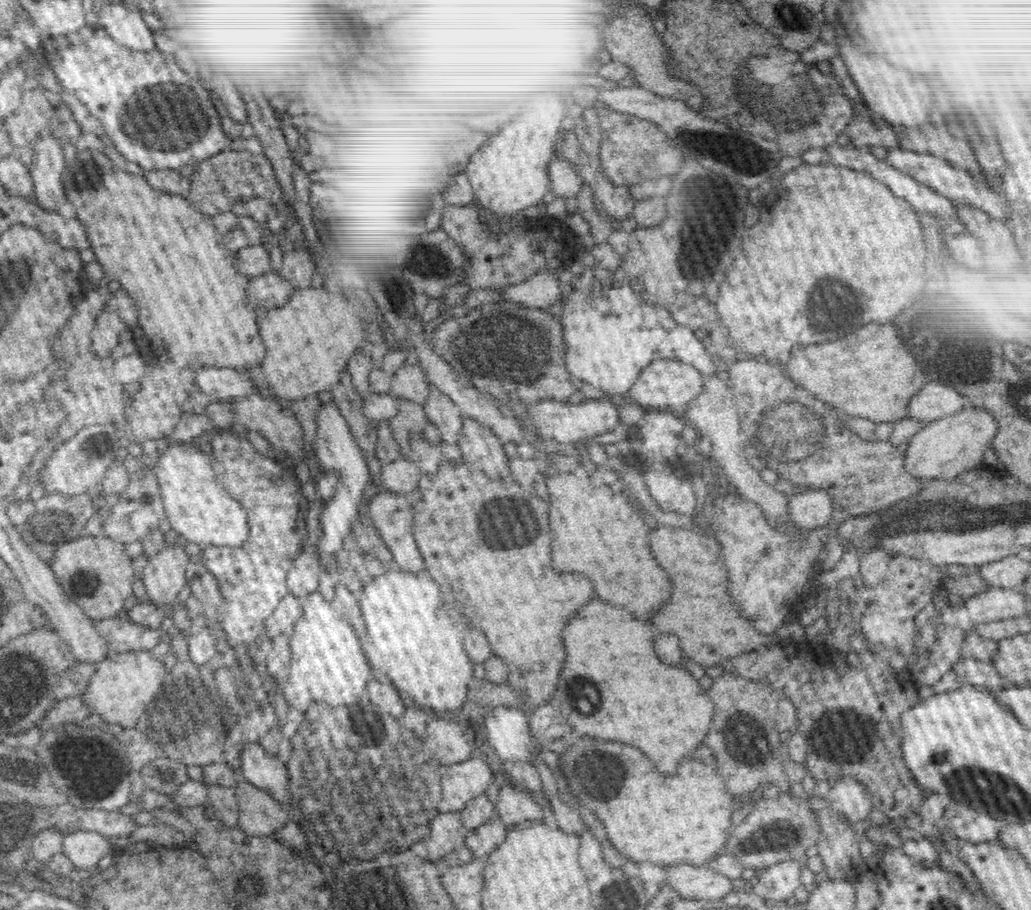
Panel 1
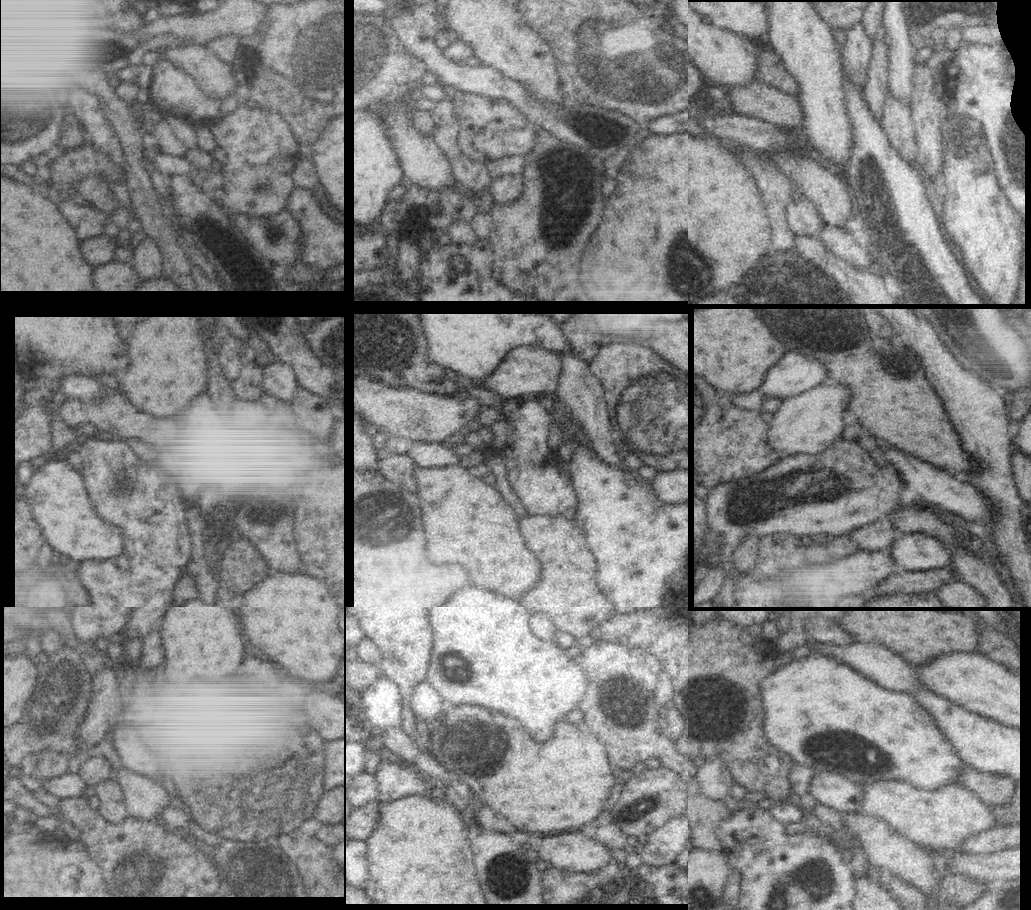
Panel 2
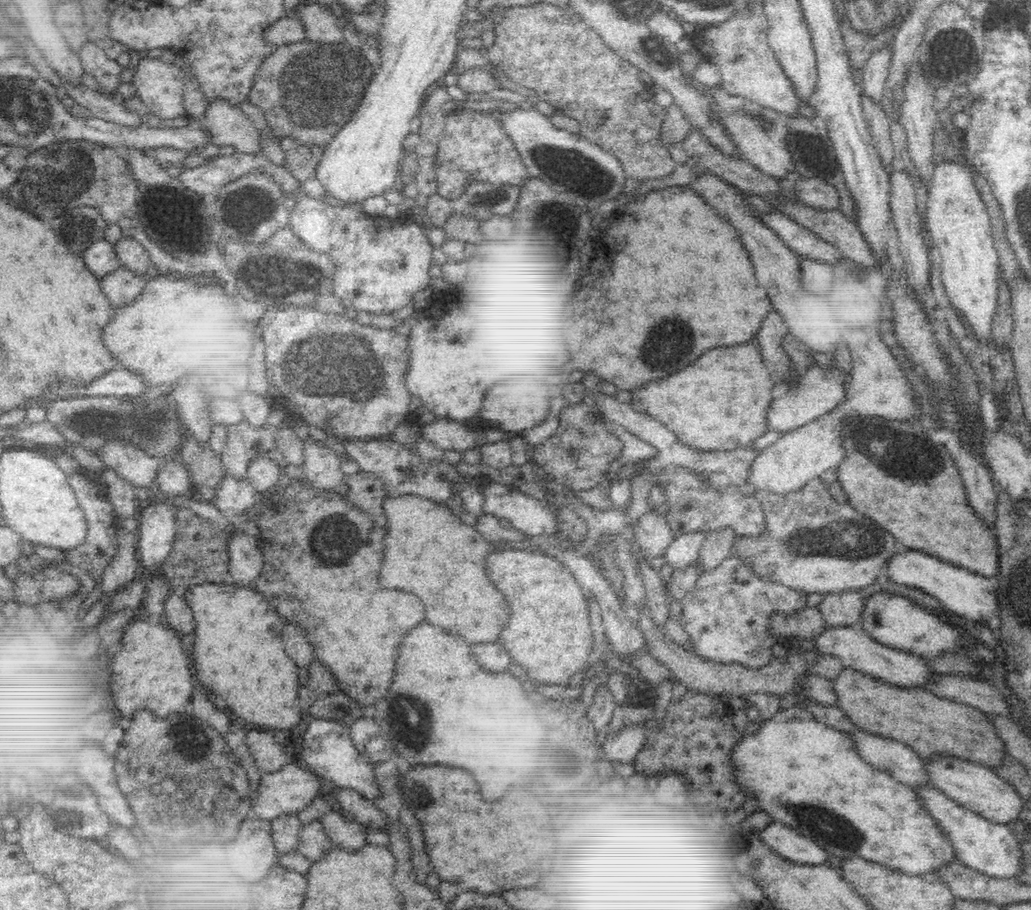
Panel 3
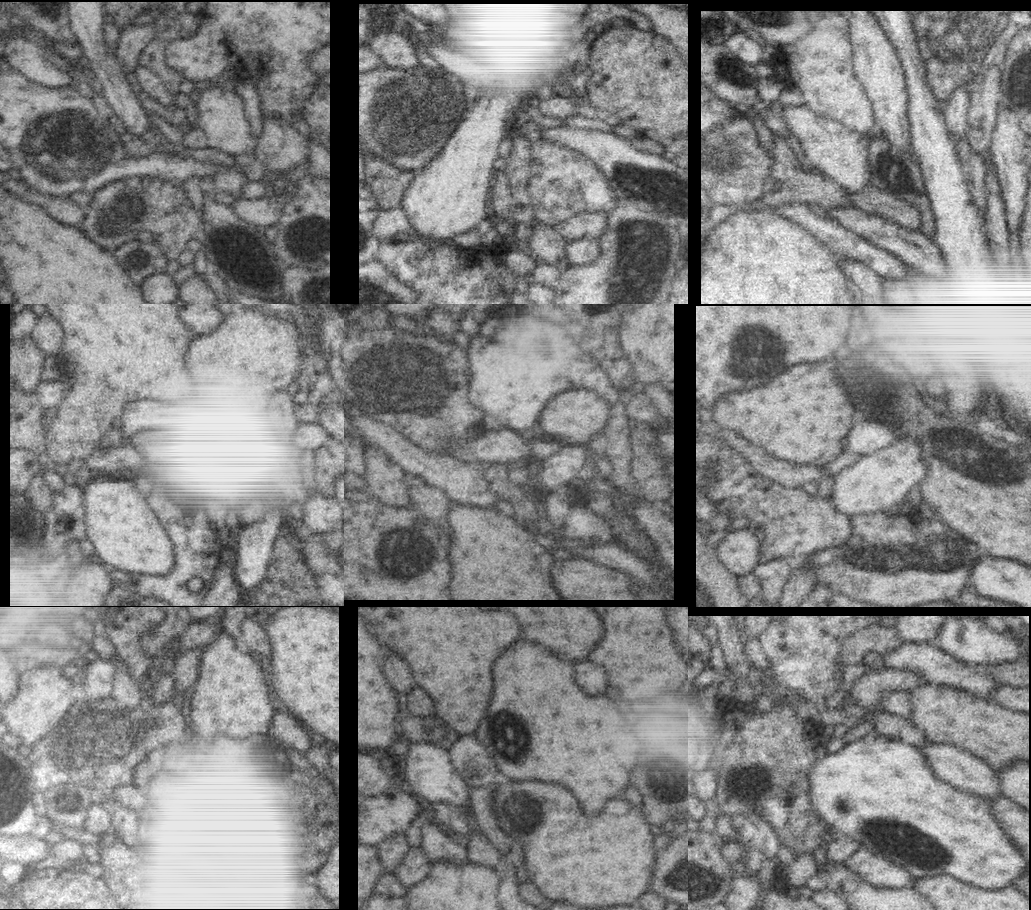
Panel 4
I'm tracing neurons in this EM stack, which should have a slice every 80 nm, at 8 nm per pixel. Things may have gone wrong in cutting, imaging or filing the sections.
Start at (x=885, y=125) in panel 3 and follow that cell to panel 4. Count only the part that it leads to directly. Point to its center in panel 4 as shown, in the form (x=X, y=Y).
(x=975, y=170)

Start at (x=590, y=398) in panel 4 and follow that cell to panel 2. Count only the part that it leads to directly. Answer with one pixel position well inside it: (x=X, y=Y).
(x=530, y=372)

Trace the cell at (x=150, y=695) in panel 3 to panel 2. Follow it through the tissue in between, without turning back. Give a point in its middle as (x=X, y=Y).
(x=202, y=641)

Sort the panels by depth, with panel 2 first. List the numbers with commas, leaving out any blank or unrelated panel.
2, 1, 4, 3

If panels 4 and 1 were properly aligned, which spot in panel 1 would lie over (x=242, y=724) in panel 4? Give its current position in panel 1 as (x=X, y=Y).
(x=341, y=696)

